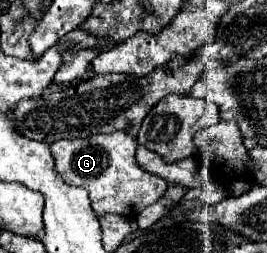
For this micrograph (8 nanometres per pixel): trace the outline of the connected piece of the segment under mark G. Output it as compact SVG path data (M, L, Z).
M124 131L92 135L86 139L60 139L50 147L56 161L56 171L68 185L84 187L90 193L92 209L96 215L120 213L126 217L136 217L144 207L158 201L166 191L164 179L144 171L136 163L136 141L130 135L124 135Z

